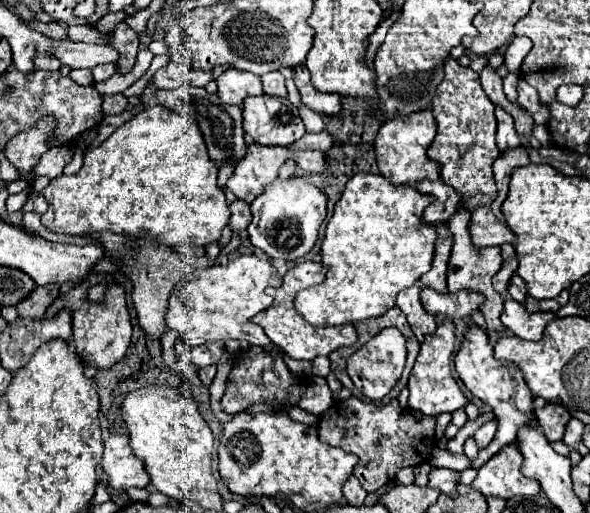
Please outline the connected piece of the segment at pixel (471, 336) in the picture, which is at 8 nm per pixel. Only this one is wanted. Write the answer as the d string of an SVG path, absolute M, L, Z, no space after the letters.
M473 326L465 332L465 340L461 344L461 350L455 356L455 368L457 368L457 374L468 390L487 406L491 406L491 410L499 422L499 430L497 430L497 436L493 438L493 442L485 450L481 450L481 454L473 460L473 468L479 468L493 454L497 454L503 446L517 444L519 428L535 424L533 400L531 400L529 388L525 386L521 372L509 368L507 362L499 362L493 358L493 346L489 344L487 334L483 334L483 330L477 326Z

